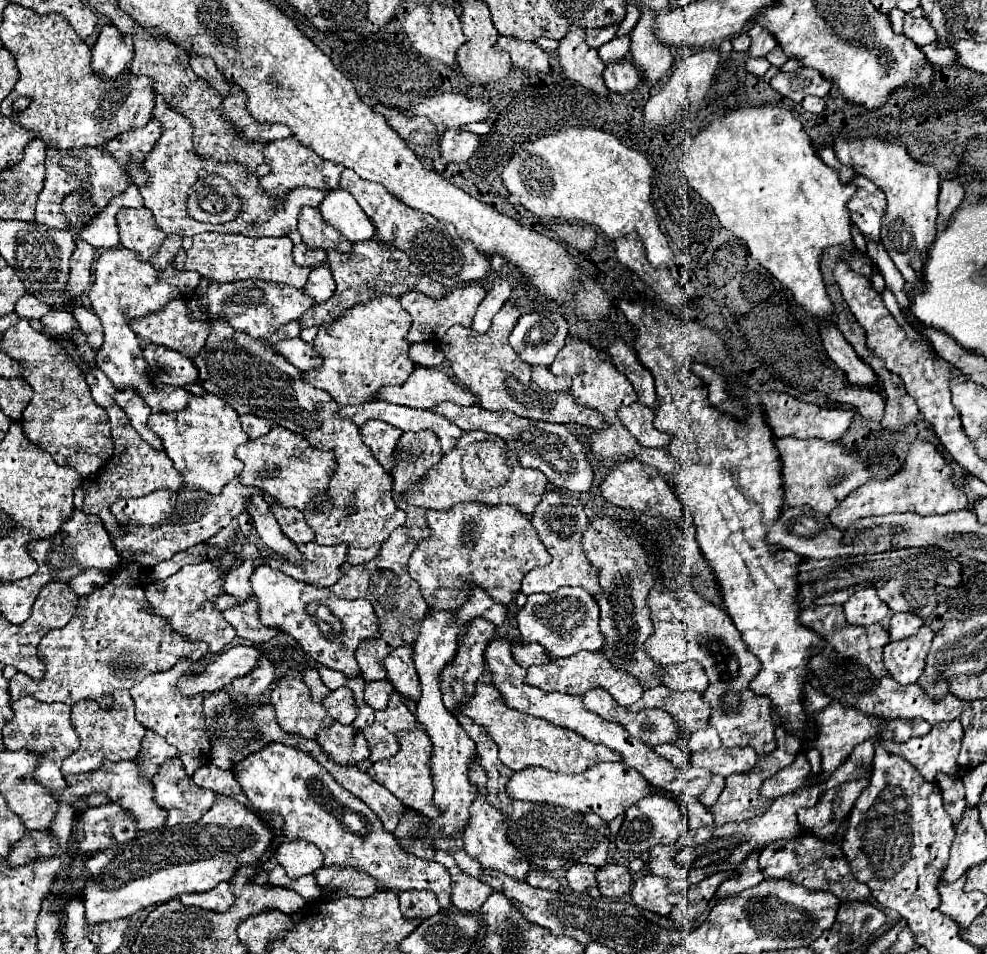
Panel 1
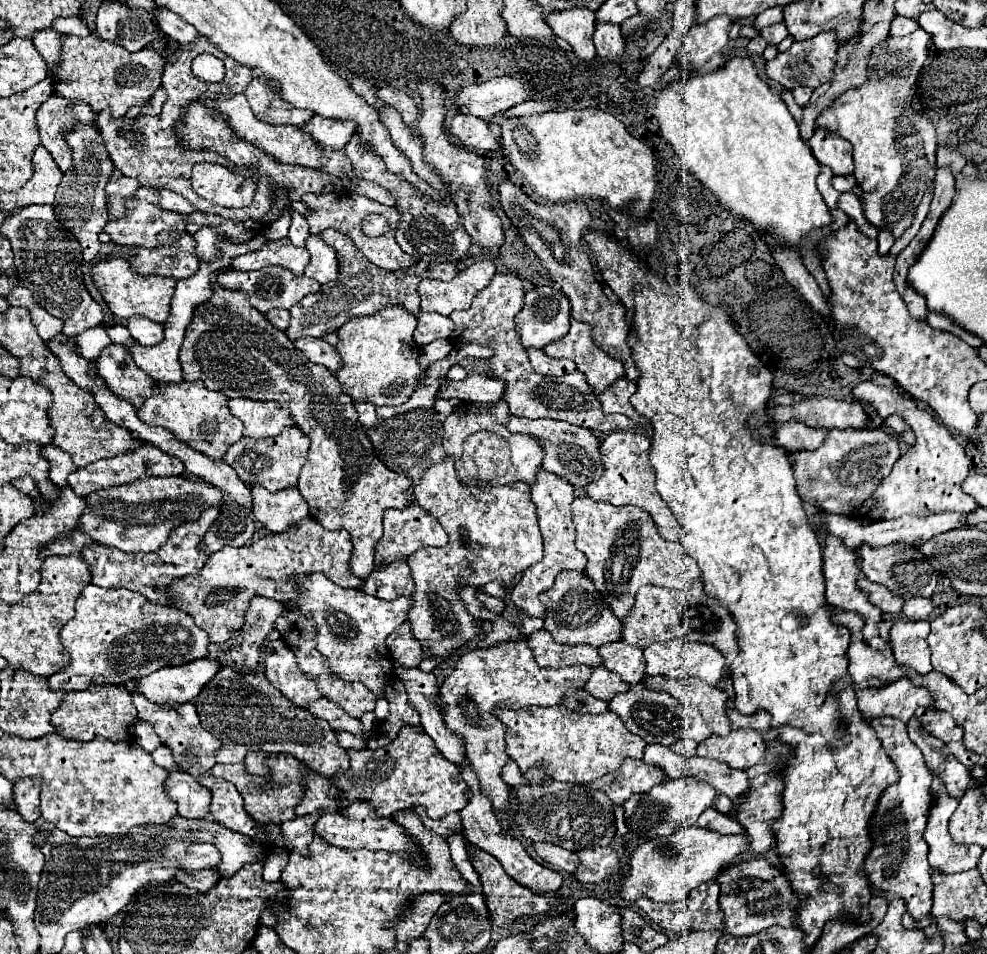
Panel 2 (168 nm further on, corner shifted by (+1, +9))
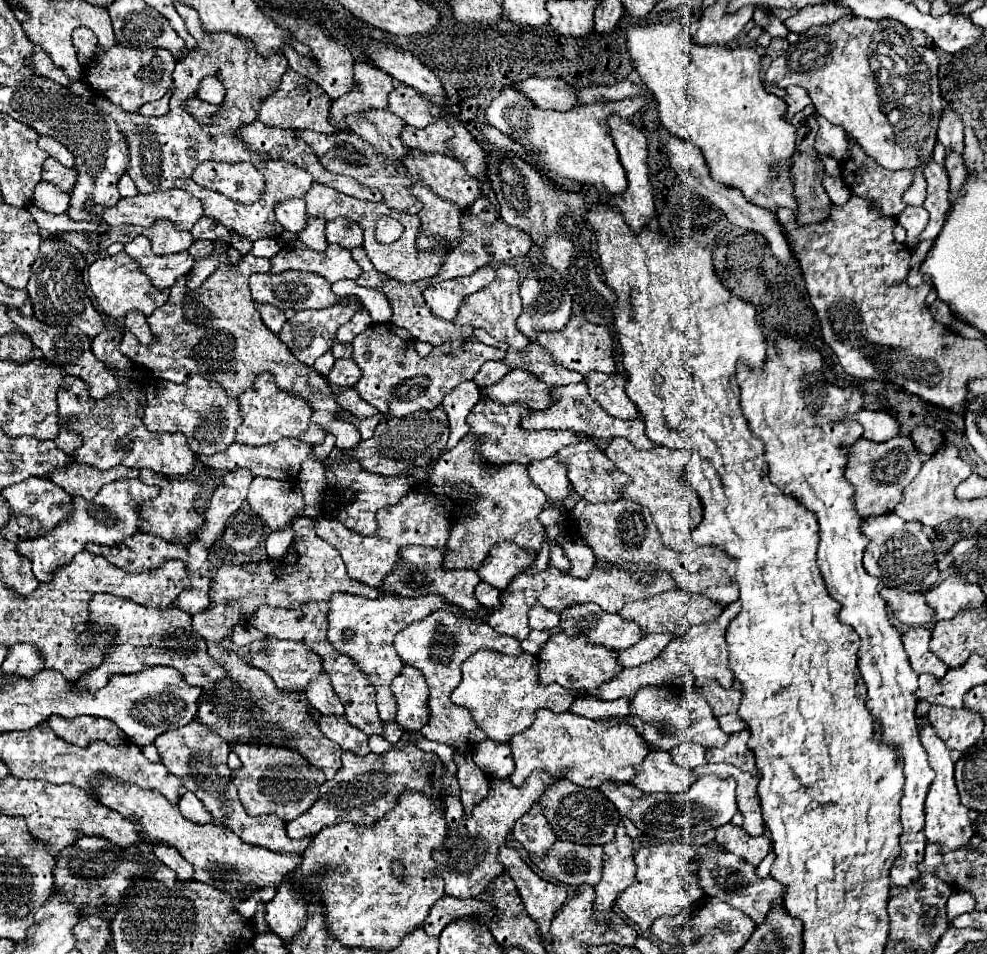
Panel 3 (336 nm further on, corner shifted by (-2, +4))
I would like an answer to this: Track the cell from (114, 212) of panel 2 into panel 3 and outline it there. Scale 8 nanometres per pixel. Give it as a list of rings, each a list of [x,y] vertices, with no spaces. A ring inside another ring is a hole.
[[[169,189],[169,191],[119,199],[117,205],[113,205],[113,207],[93,207],[91,213],[97,213],[109,227],[117,227],[117,225],[151,227],[157,219],[167,219],[179,231],[191,231],[191,227],[197,223],[197,219],[203,217],[203,205],[201,205],[201,201],[197,197],[193,197],[193,195],[189,195],[189,193],[181,191],[181,189]]]

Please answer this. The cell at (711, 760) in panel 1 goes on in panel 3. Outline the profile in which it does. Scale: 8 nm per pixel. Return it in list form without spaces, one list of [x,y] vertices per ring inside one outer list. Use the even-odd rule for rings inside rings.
[[[743,729],[739,733],[733,733],[725,747],[707,749],[705,757],[709,763],[729,763],[729,765],[735,765],[747,773],[757,775],[759,771],[755,765],[755,755],[747,747],[747,741],[749,741],[749,729]]]

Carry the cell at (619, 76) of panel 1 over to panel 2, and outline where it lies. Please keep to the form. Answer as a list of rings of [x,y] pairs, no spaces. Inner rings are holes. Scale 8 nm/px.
[[[596,24],[594,46],[600,62],[614,60],[624,54],[624,38],[616,24]]]

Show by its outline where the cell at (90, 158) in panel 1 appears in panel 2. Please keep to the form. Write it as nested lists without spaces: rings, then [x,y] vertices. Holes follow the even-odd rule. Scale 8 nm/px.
[[[50,96],[40,106],[36,114],[36,122],[40,130],[40,144],[52,154],[54,162],[62,172],[70,170],[72,164],[72,150],[66,142],[66,134],[70,132],[70,128],[82,122],[98,130],[96,114],[90,110],[88,104],[82,102],[70,104],[66,102],[66,98],[58,98],[58,96]]]

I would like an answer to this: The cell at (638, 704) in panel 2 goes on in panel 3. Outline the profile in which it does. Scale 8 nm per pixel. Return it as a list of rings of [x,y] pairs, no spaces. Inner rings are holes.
[[[673,685],[663,687],[641,687],[631,703],[631,715],[643,719],[641,737],[663,751],[671,751],[675,745],[685,741],[701,743],[703,747],[723,747],[729,741],[729,735],[721,731],[713,709],[697,691],[683,691]]]

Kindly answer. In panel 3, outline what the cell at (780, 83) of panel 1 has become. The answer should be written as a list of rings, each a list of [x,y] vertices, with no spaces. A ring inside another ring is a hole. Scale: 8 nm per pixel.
[[[845,15],[843,19],[837,19],[831,25],[817,25],[817,27],[811,27],[809,31],[801,33],[799,41],[793,43],[787,49],[787,53],[783,53],[781,57],[773,59],[773,63],[767,69],[765,77],[767,77],[769,83],[773,83],[773,85],[777,85],[781,89],[785,89],[789,85],[803,87],[807,91],[807,95],[811,97],[817,113],[823,115],[825,119],[829,119],[831,123],[841,125],[847,131],[847,135],[853,137],[853,139],[857,139],[857,143],[863,147],[863,151],[869,157],[873,157],[881,167],[887,167],[887,169],[915,169],[915,181],[905,191],[903,201],[907,205],[915,205],[917,207],[917,205],[923,205],[923,201],[925,201],[925,187],[927,187],[927,183],[925,183],[925,177],[923,177],[923,167],[927,165],[925,161],[933,155],[933,145],[937,141],[937,119],[939,119],[939,115],[943,111],[943,95],[941,95],[941,85],[938,77],[940,62],[934,48],[913,46],[913,38],[907,32],[909,32],[908,29],[895,20],[881,19],[881,21],[873,21],[873,19],[861,19],[861,17],[849,17],[849,15]]]

